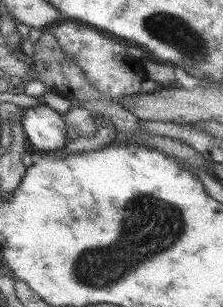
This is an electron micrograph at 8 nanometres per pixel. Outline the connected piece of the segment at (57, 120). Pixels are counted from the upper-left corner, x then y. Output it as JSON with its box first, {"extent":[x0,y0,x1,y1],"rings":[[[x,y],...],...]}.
{"extent":[20,105,70,153],"rings":[[[47,105],[26,108],[20,117],[20,123],[30,144],[38,150],[50,150],[54,153],[70,141],[63,116]]]}

